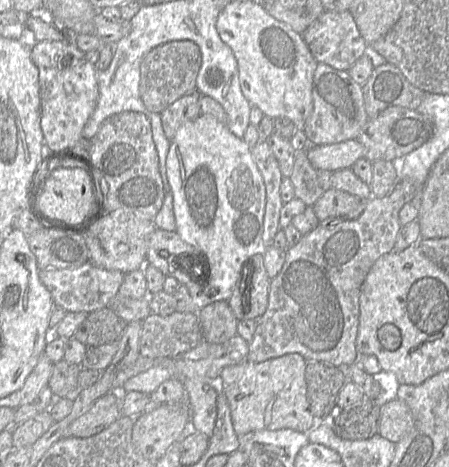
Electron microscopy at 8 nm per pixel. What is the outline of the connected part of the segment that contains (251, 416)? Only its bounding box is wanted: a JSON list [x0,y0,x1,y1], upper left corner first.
[219,353,317,439]

